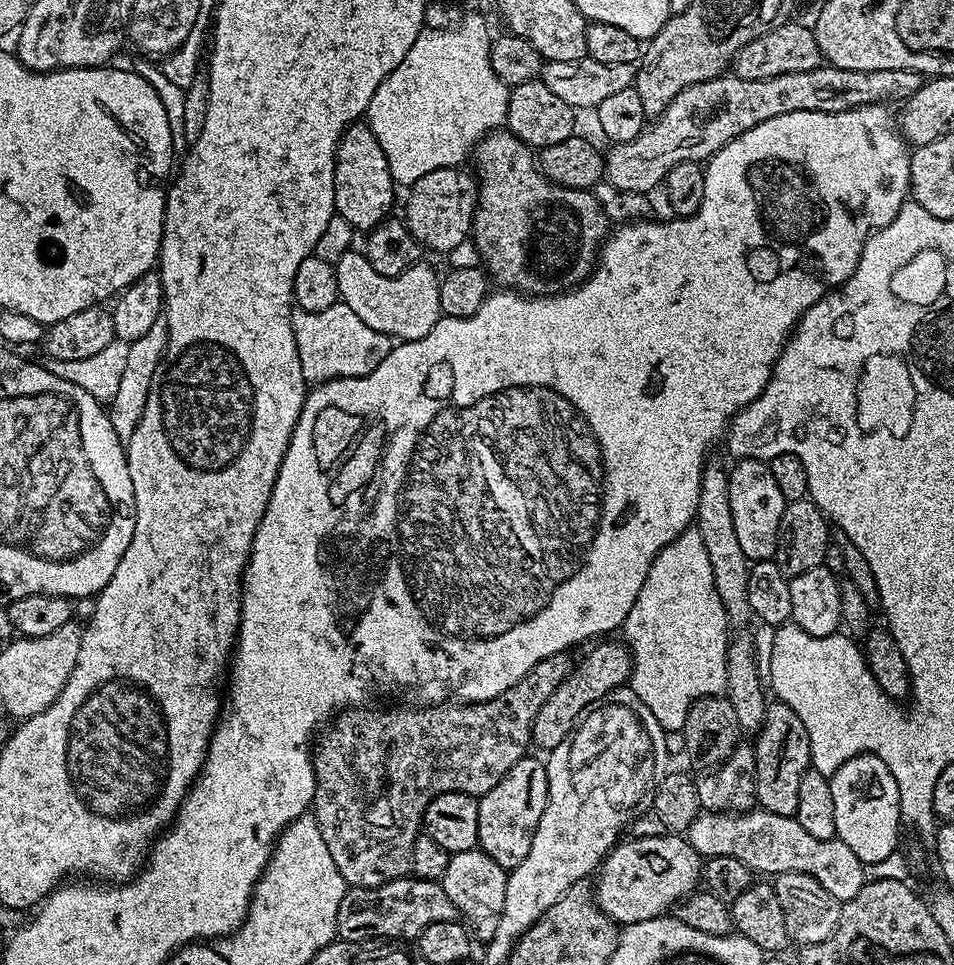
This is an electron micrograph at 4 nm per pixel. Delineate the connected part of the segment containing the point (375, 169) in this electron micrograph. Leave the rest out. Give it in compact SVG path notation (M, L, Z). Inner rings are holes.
M357 122L348 127L336 147L334 166L334 206L336 216L344 219L352 228L361 228L364 234L389 219L392 208L392 188L394 181L390 166L386 166L386 154L378 146L378 138L368 128L367 123Z

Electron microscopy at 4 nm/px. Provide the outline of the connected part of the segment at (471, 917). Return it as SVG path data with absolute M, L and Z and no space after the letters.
M479 847L465 852L453 852L448 857L446 874L440 881L446 890L446 898L454 902L459 919L477 941L487 942L498 930L498 918L502 918L502 906L506 906L506 882L508 872L494 858L490 858Z

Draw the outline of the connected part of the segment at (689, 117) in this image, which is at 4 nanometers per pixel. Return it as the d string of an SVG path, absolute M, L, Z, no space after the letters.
M821 66L814 70L804 70L802 74L778 74L778 78L762 78L761 80L747 80L746 78L738 78L735 74L725 74L707 80L706 82L698 82L694 86L690 86L686 90L682 90L682 94L678 94L678 98L674 98L674 102L670 102L670 106L666 106L666 110L662 115L655 117L642 131L638 134L638 138L634 138L625 144L617 144L611 150L612 153L607 153L606 156L606 180L607 183L613 184L618 190L623 192L643 192L651 193L651 188L659 189L663 185L664 179L667 178L668 172L674 170L674 166L678 166L678 162L704 162L718 151L722 146L726 146L734 138L738 138L746 130L750 130L754 126L758 126L758 122L767 122L770 118L778 118L778 114L794 114L795 112L845 112L846 110L854 110L861 108L867 104L883 104L885 102L903 102L909 96L915 94L920 87L925 84L926 78L921 72L914 70L846 70L838 69L831 66Z

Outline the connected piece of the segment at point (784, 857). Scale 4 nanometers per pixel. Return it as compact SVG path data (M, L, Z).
M753 810L739 814L727 812L705 812L694 818L687 830L686 839L689 846L702 858L725 856L738 858L753 873L769 872L772 878L784 872L801 872L810 874L825 890L830 890L834 898L841 902L852 900L858 890L866 883L866 865L860 861L858 854L846 846L840 839L815 840L802 830L795 816L783 816L763 810Z

